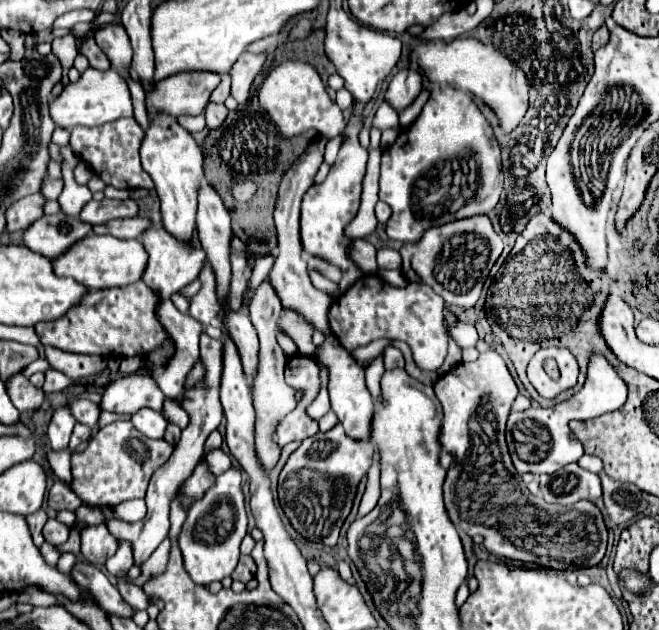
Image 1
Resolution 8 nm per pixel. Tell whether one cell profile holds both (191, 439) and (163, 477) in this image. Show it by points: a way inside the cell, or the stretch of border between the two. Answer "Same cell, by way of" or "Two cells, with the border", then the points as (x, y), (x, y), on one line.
Same cell, by way of (179, 460)

